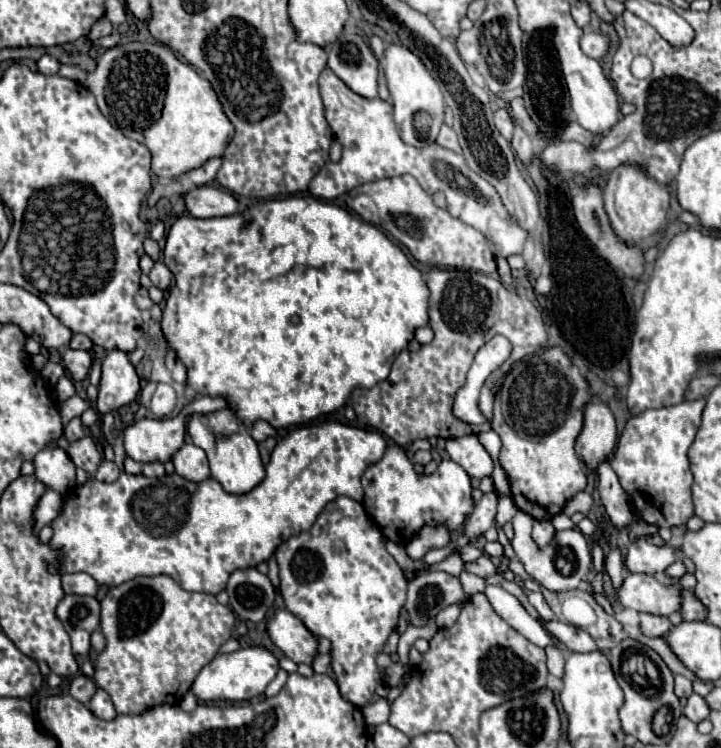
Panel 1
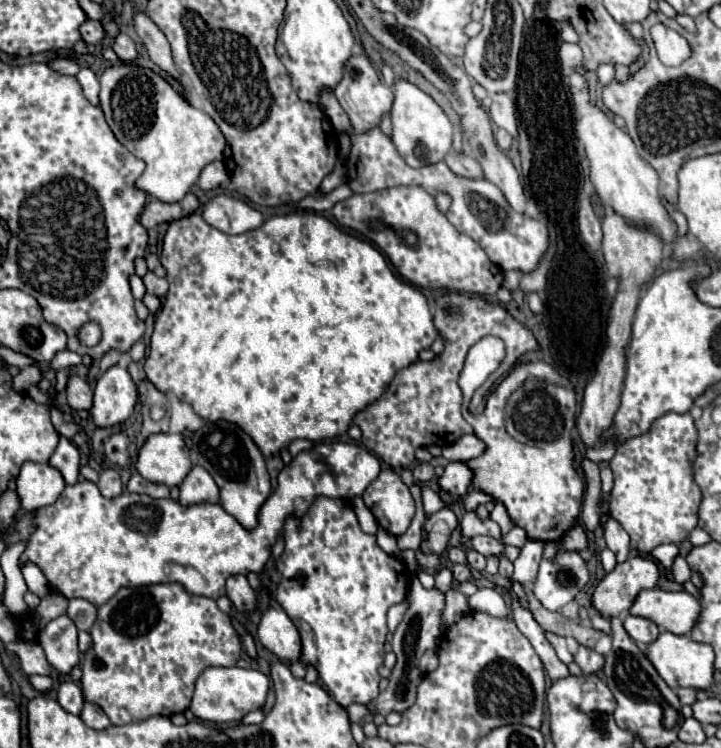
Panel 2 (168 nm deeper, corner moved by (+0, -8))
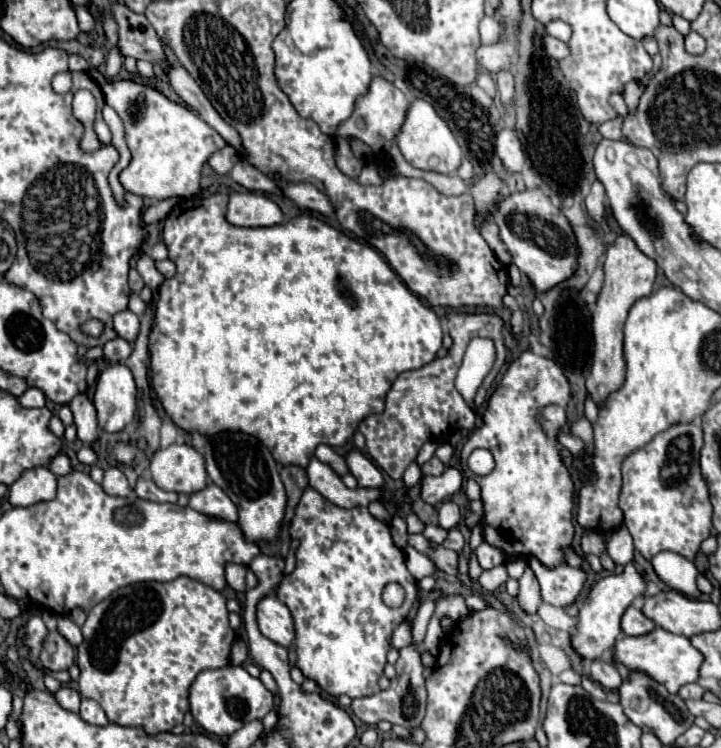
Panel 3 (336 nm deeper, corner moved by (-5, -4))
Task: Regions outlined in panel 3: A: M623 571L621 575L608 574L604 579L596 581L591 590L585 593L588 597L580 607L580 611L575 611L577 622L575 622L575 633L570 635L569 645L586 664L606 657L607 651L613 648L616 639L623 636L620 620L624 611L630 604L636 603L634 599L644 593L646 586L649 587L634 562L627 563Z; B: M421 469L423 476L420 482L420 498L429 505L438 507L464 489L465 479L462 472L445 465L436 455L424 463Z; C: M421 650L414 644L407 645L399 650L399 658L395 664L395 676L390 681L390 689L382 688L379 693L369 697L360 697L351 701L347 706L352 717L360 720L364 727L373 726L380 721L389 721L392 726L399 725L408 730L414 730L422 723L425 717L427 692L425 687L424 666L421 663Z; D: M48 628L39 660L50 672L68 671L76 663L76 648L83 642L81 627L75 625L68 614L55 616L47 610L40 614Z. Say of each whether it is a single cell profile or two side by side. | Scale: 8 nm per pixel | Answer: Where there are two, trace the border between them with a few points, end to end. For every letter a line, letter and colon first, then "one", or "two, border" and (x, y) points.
A: one
B: two, border (447, 465), (440, 474), (423, 475)
C: one
D: two, border (57, 616), (55, 622), (57, 632), (75, 648)

